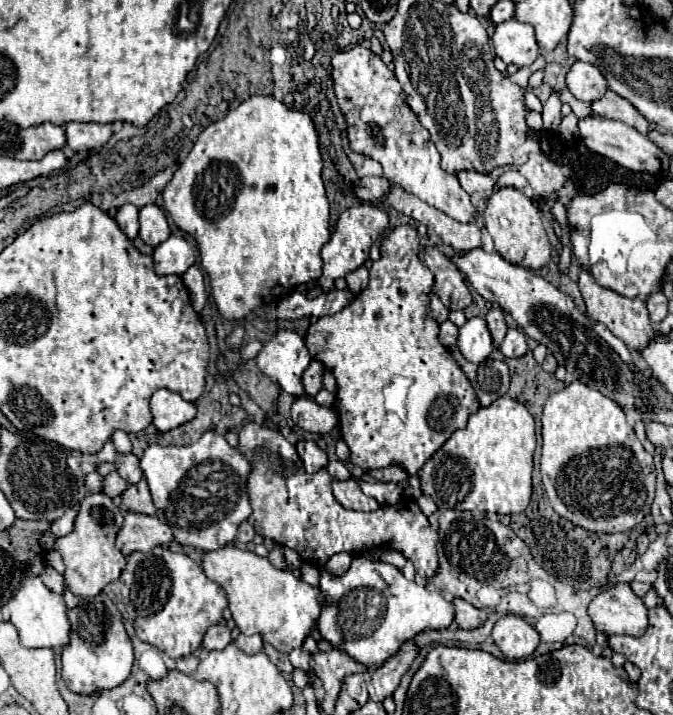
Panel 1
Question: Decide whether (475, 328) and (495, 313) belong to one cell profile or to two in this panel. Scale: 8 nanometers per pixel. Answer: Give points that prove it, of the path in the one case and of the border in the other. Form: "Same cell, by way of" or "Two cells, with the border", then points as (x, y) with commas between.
Two cells, with the border (484, 317), (487, 321), (488, 329), (491, 331), (491, 336), (493, 337), (494, 347)

